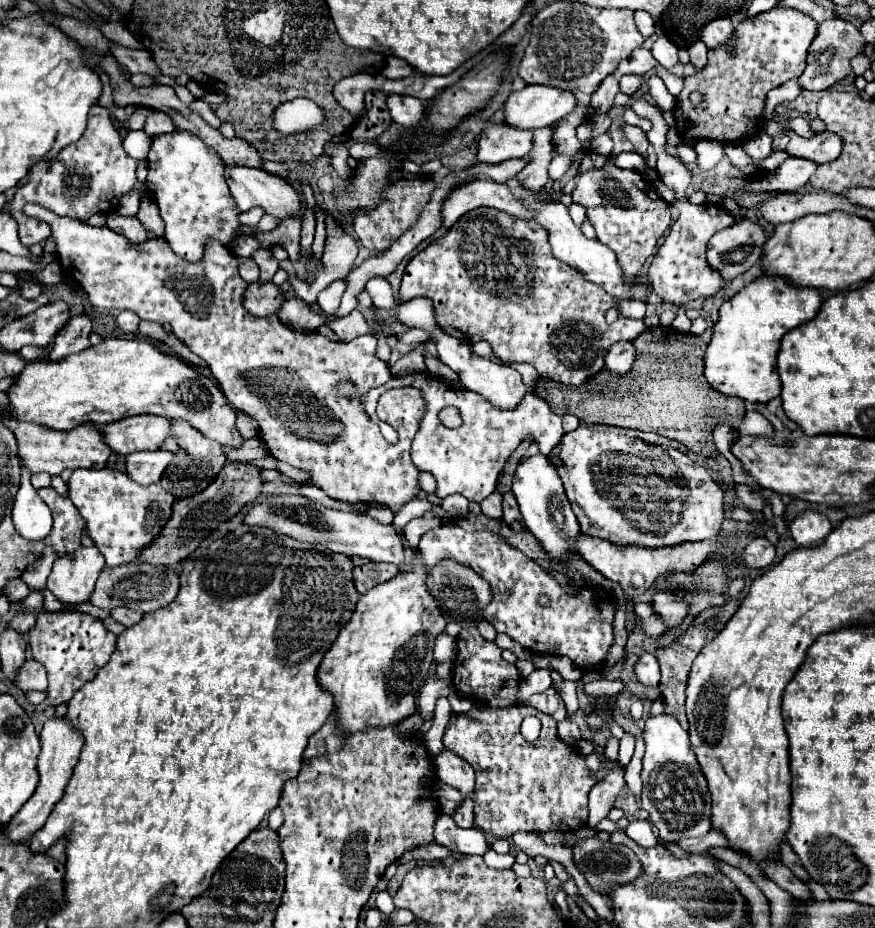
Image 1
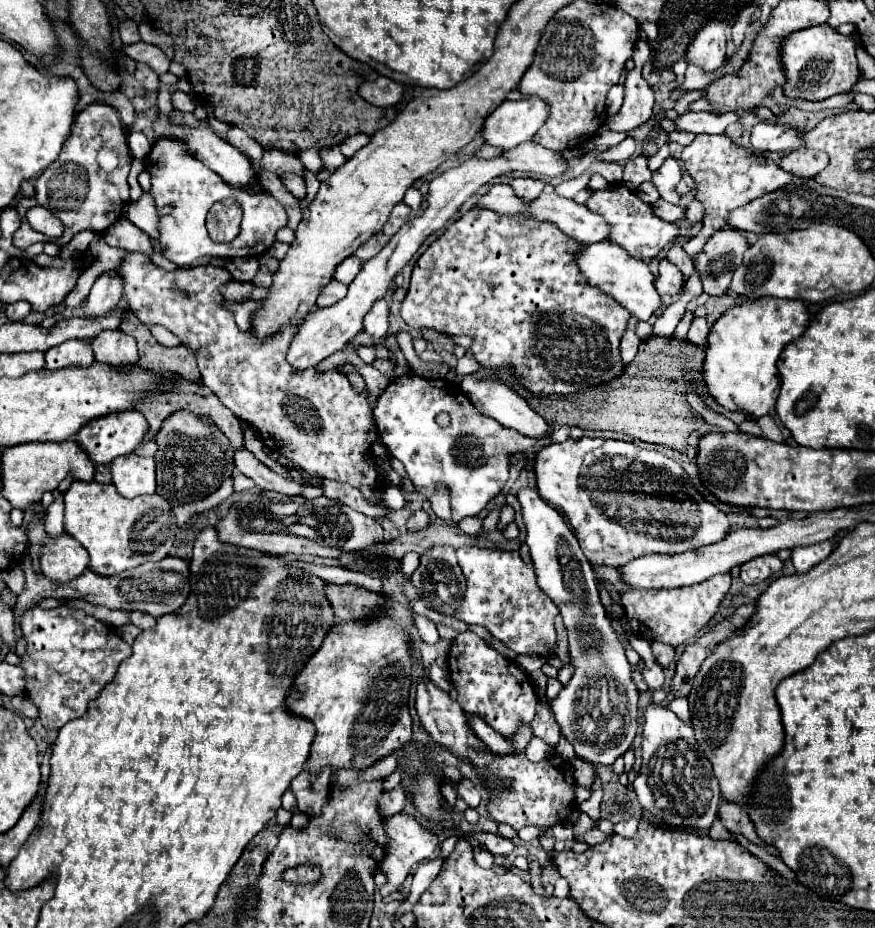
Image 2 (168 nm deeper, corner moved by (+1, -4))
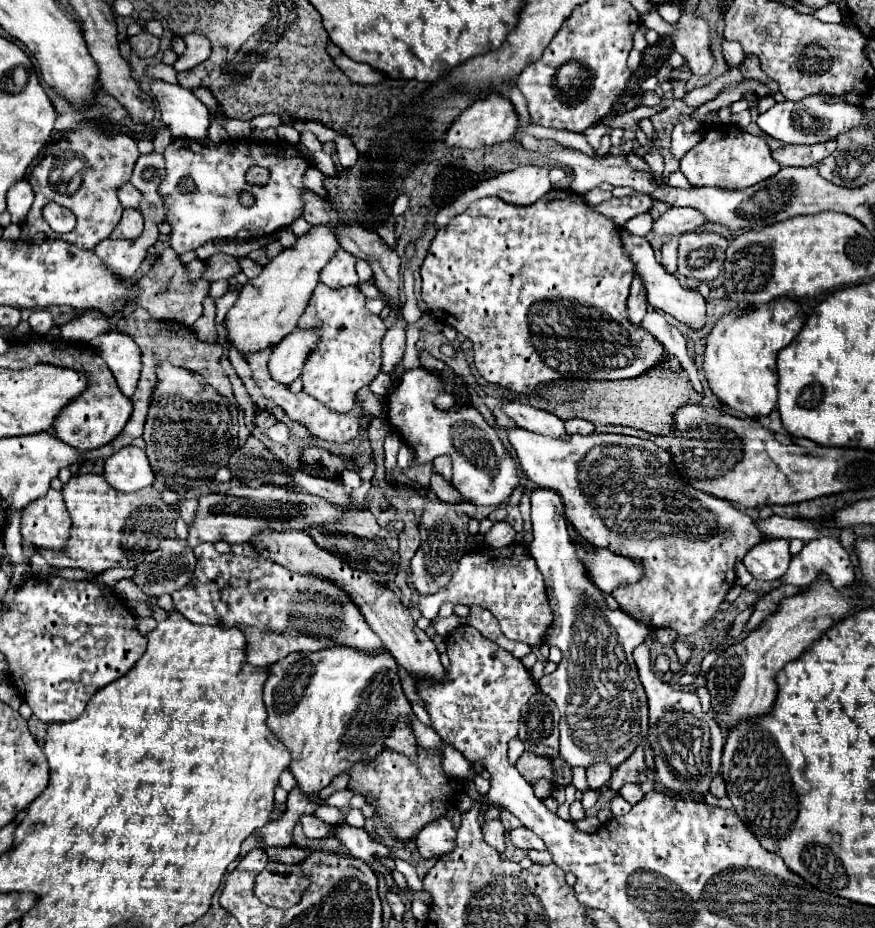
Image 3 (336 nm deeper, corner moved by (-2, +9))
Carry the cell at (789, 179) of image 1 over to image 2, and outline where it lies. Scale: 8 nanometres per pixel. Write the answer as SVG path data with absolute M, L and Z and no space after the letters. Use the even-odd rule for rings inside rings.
M696 135L696 139L684 147L682 161L686 173L692 175L696 183L694 197L704 207L704 231L708 231L708 235L710 231L724 227L726 215L732 209L772 193L792 181L792 175L780 171L772 159L756 157L752 149L736 145L726 135Z

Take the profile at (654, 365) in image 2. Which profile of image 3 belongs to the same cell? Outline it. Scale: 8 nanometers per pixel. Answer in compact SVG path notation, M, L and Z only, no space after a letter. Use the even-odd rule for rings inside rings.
M671 354L665 356L663 362L655 364L647 372L639 374L631 380L581 380L561 379L549 384L541 384L533 390L533 394L513 394L499 392L497 396L505 400L519 400L529 406L547 410L561 420L583 418L591 424L623 424L645 430L649 434L671 434L675 412L686 404L700 404L702 394L697 393L691 386L683 366Z

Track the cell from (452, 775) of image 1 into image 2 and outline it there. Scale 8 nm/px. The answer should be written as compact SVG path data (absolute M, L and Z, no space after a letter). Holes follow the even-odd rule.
M462 779L462 783L460 783L456 789L458 789L460 797L462 797L470 807L478 807L478 803L480 803L480 791L478 791L468 779Z

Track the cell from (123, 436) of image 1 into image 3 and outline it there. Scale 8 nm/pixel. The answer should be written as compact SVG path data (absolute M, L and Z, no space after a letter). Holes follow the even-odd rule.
M41 334L25 338L21 342L15 342L13 348L15 358L19 360L31 360L35 364L59 364L59 366L67 366L67 368L75 368L79 372L83 372L89 378L89 386L87 390L75 398L55 420L55 432L57 436L67 442L69 446L73 446L75 450L89 452L95 448L101 448L105 444L109 444L111 440L115 440L115 436L119 436L119 432L123 430L123 426L127 424L131 412L133 412L133 400L123 396L123 392L119 392L119 386L111 374L111 370L107 368L107 364L99 358L99 354L83 342L47 342L43 340ZM45 356L45 358L43 358Z

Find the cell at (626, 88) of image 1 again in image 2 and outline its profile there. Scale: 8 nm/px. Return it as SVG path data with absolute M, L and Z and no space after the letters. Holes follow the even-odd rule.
M632 69L626 73L626 95L620 111L608 119L608 129L618 133L628 133L640 125L644 125L654 113L654 91L644 81L640 69Z

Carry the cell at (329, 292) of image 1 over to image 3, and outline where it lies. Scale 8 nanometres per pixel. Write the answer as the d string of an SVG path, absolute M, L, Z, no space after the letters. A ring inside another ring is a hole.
M339 248L337 254L329 260L329 264L321 270L321 282L331 290L357 286L359 278L355 272L355 256Z

